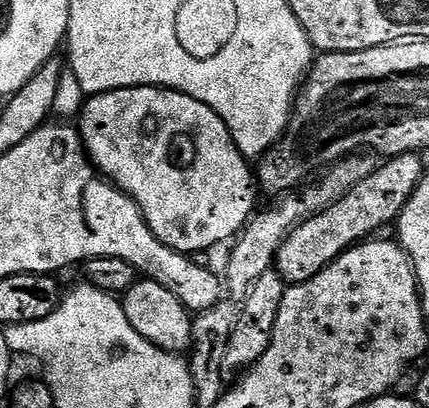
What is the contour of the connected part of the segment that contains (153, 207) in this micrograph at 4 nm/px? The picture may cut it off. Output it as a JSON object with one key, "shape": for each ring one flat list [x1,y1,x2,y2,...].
{"shape":[[133,86,123,90,109,90,103,94,89,95,85,101,86,107,82,110,82,119,77,119,76,125,79,134,82,135,82,144,86,147,87,158,103,178,113,182,119,190,123,190,130,196,130,199,140,208,148,228,152,228,152,232,160,241,168,244,168,248,178,250,181,254,198,256,201,250,210,250,213,246,220,245,221,242,229,243,250,221,256,210,256,205,254,206,255,171,252,169,251,163,236,148,224,120,220,120,220,116,216,116,216,112,212,112,212,108,208,108,208,104,200,104,200,100,196,100,192,96,181,94,175,90,164,90,160,86]]}

